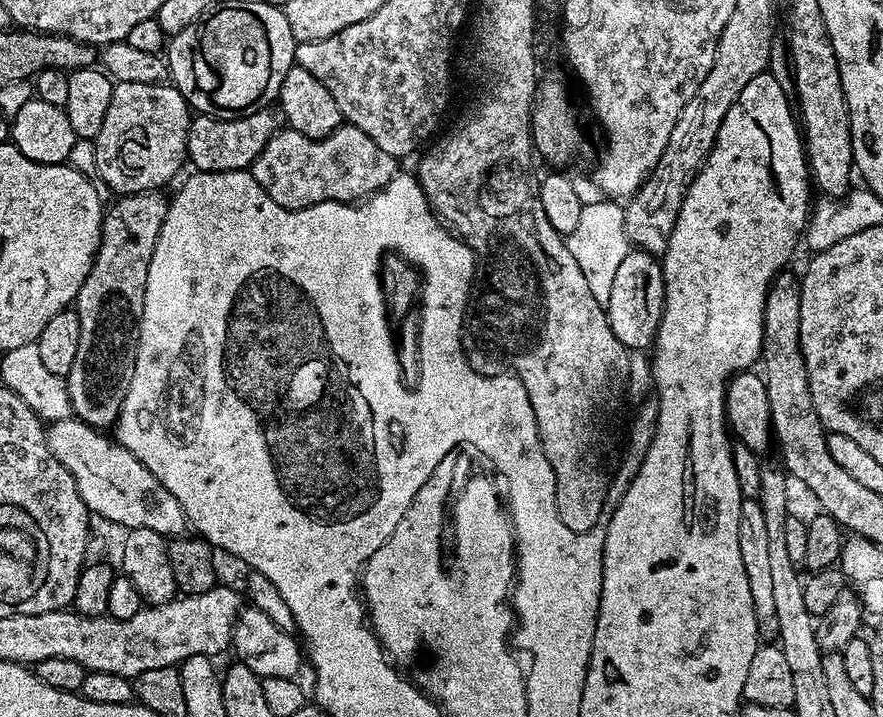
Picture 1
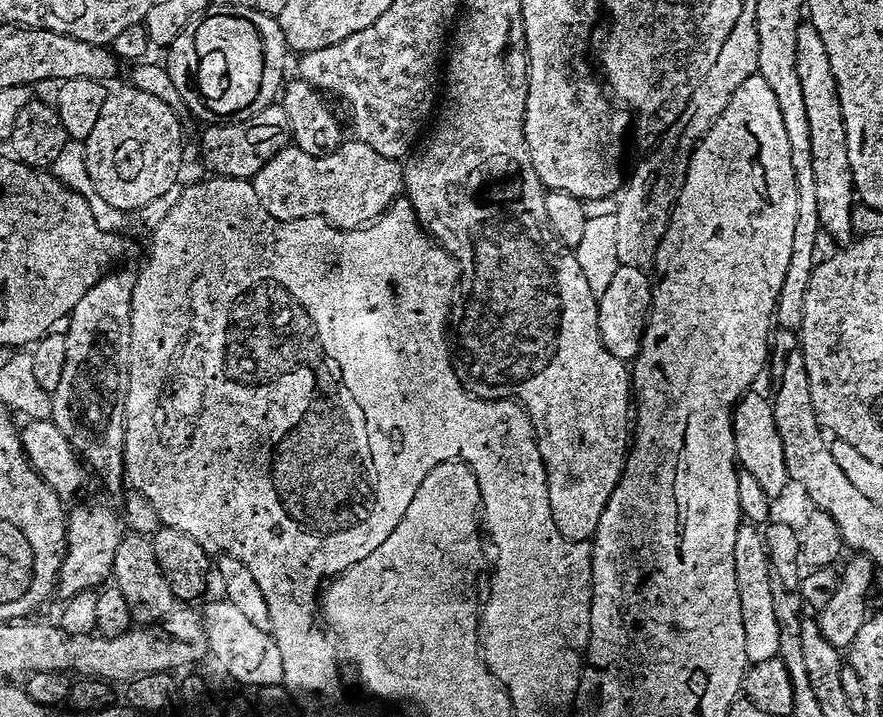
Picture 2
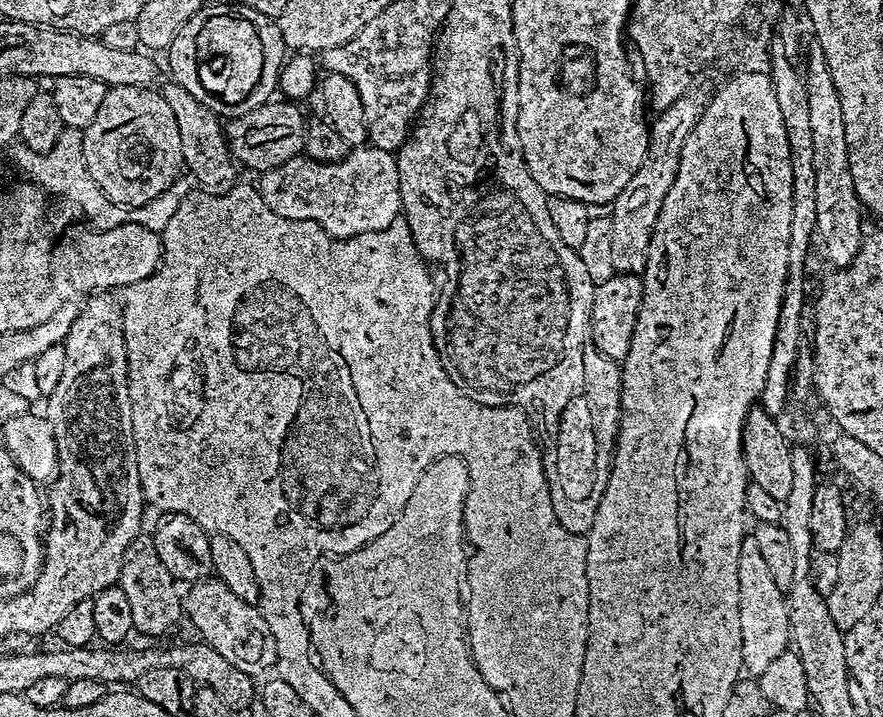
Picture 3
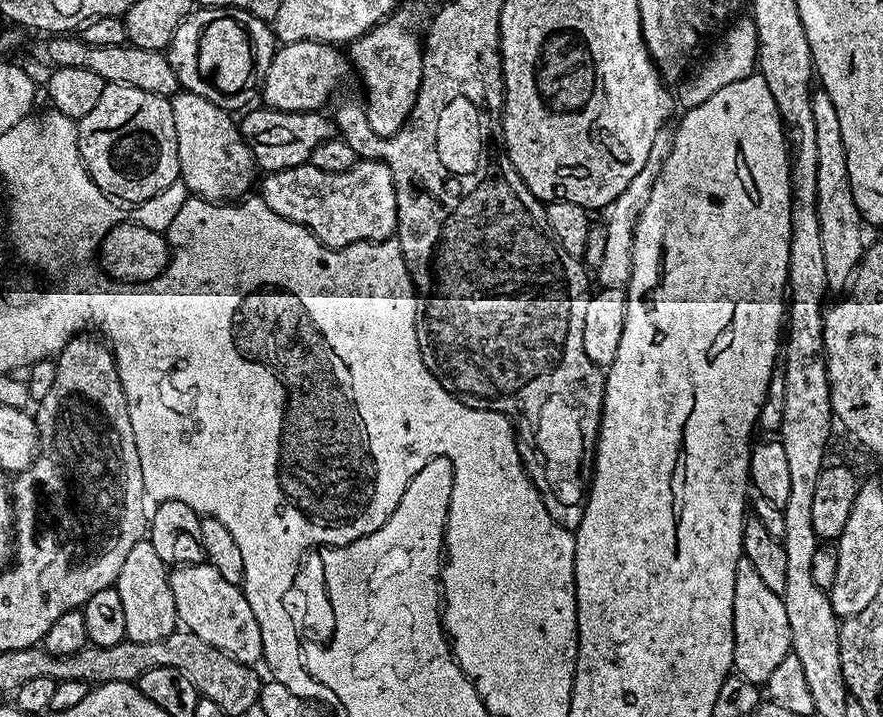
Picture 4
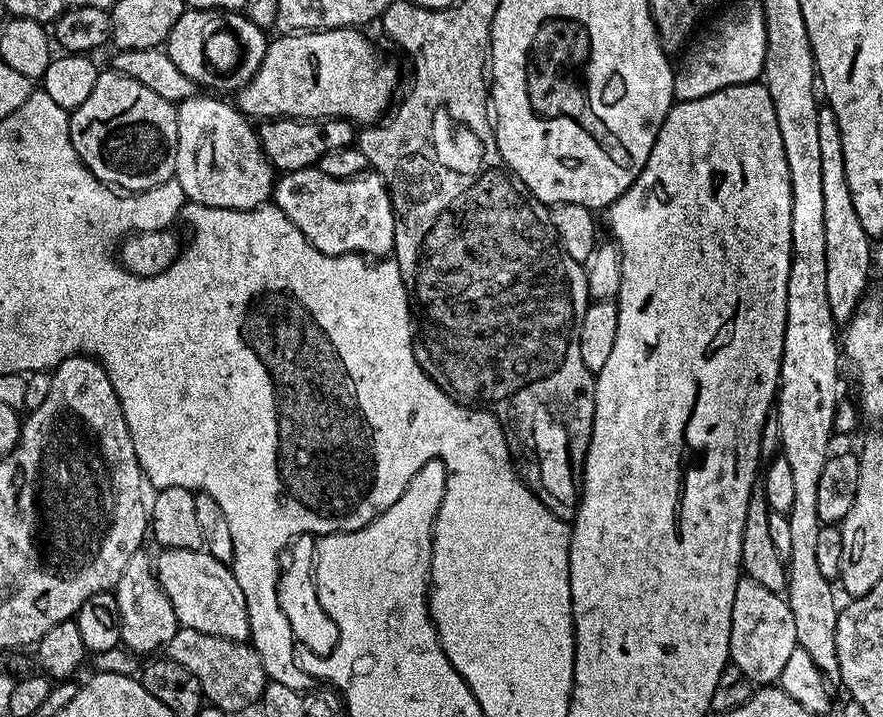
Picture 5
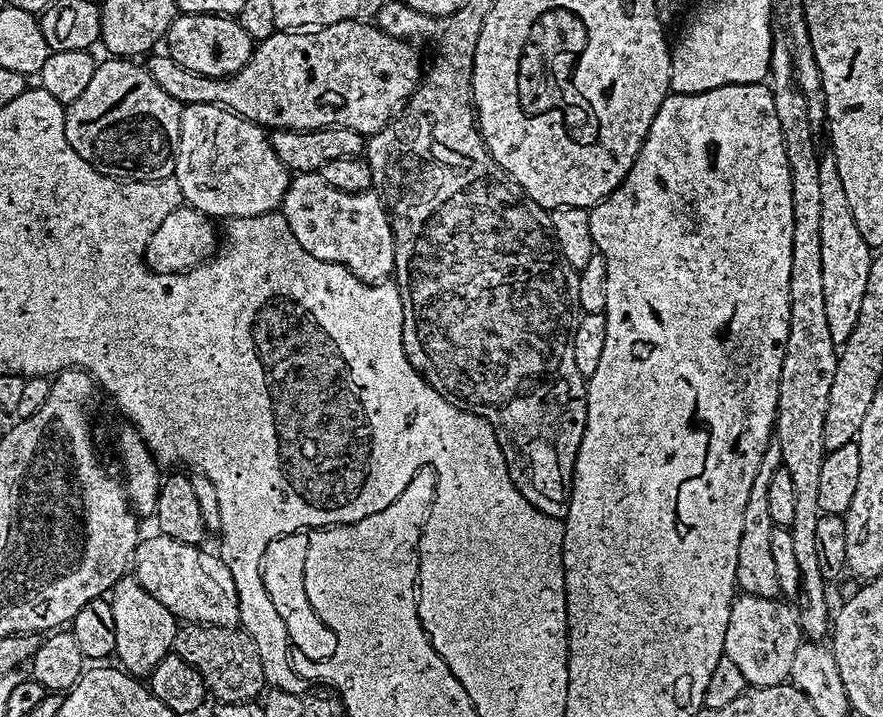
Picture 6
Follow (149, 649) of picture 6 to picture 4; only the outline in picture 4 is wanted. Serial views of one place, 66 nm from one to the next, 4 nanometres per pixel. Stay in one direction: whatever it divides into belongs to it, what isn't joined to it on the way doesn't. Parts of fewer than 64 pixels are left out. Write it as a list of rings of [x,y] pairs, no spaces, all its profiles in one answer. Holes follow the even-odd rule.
[[[147,538],[130,544],[130,554],[126,554],[122,570],[118,570],[114,587],[118,590],[118,598],[122,598],[126,637],[133,645],[165,640],[168,635],[177,631],[178,621],[174,594],[168,581],[169,571],[169,565],[164,564],[162,558],[158,558],[158,553],[154,551],[154,546]]]

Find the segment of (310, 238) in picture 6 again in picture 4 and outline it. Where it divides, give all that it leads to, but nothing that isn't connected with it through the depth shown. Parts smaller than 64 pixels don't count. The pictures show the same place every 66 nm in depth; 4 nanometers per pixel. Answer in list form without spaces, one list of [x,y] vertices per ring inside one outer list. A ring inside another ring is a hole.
[[[360,158],[357,159],[354,167],[341,172],[318,170],[318,166],[309,162],[302,166],[269,172],[263,179],[258,184],[258,195],[261,200],[266,202],[266,206],[270,206],[270,210],[274,210],[274,214],[307,228],[327,248],[345,248],[356,244],[359,240],[387,240],[395,233],[394,178],[390,178],[390,166],[382,160]]]

